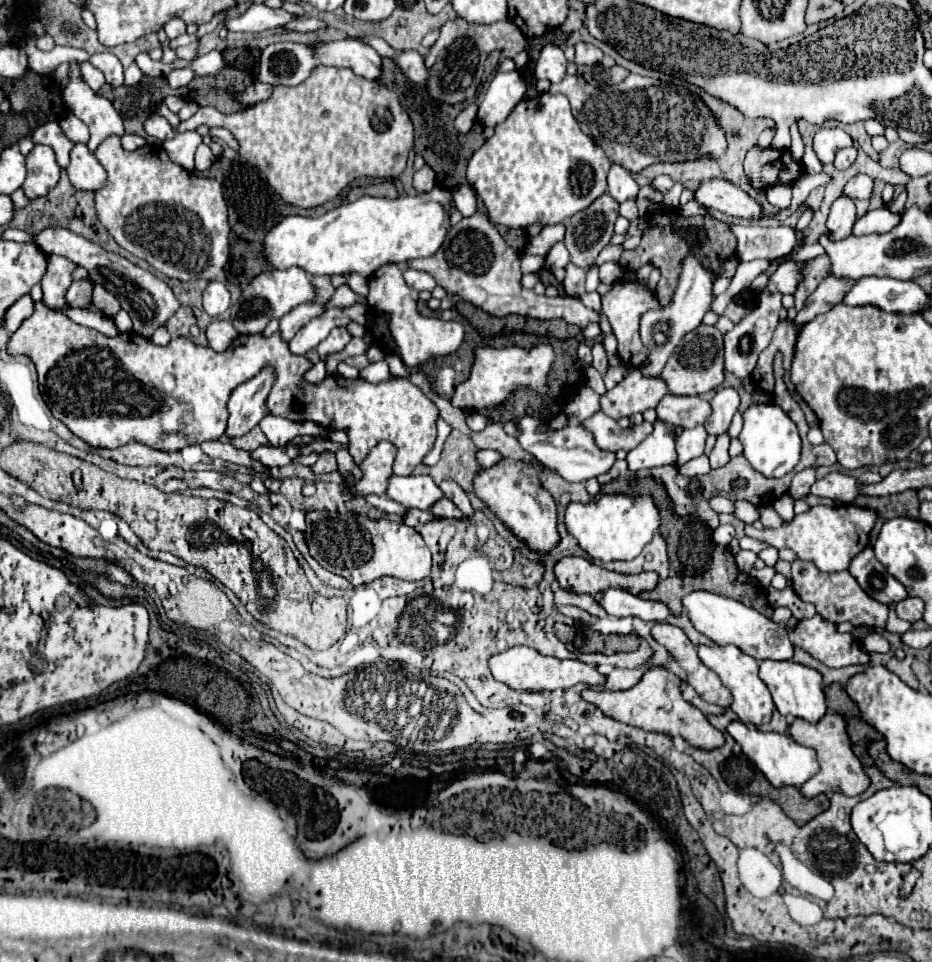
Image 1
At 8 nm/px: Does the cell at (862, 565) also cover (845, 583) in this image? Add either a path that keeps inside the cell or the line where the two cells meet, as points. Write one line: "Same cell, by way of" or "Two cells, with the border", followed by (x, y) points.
Two cells, with the border (848, 570), (851, 576), (857, 580), (859, 586), (873, 600), (877, 600), (881, 604), (890, 605)

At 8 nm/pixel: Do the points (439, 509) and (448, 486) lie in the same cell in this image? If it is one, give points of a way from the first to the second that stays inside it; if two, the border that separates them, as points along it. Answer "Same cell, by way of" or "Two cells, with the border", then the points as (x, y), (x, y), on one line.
Two cells, with the border (445, 497), (455, 503), (455, 506), (466, 516), (466, 519)

